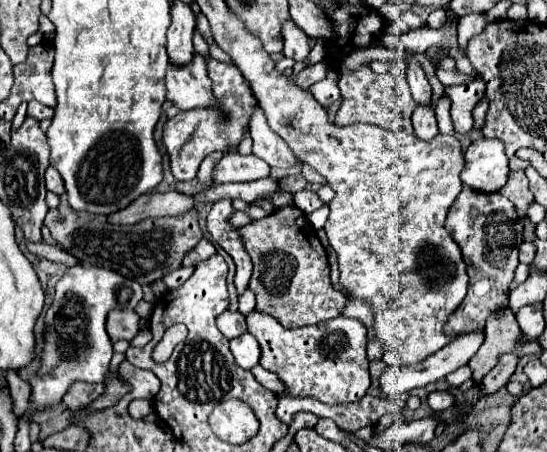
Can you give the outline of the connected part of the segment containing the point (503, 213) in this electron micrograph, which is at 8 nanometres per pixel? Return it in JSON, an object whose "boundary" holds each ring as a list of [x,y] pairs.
{"boundary":[[[465,186],[447,212],[445,228],[461,246],[469,274],[469,292],[445,324],[445,334],[459,338],[461,334],[477,330],[483,332],[487,318],[509,308],[511,282],[515,278],[515,268],[519,266],[517,246],[523,242],[523,222],[513,202],[503,194],[481,194]]]}

